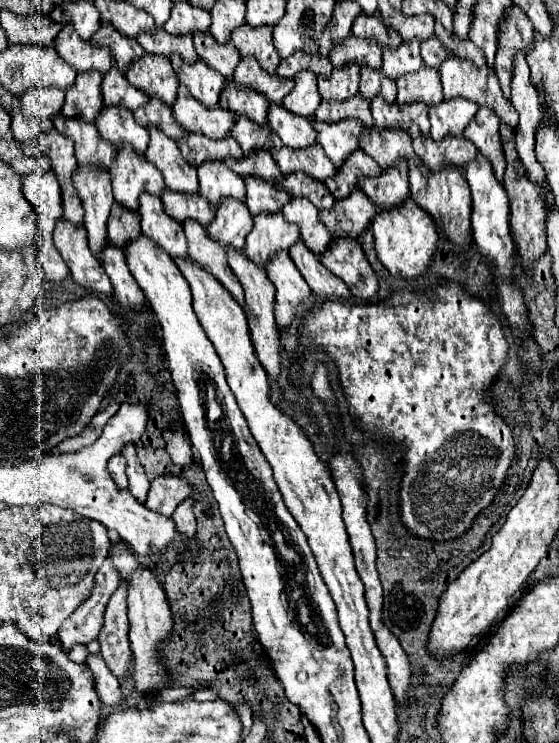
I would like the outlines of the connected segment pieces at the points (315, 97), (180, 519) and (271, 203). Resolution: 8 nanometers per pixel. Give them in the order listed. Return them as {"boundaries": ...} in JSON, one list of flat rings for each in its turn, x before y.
{"boundaries":[[[302,70,300,74,296,74,294,82,296,86,288,96,284,96,282,106,294,114,312,118,322,100,316,86,316,74,312,74,310,70]],[[186,498,184,502,178,504,178,508,172,514,172,518,176,522,176,528,180,530,180,534,184,538,192,538,196,534,196,516,192,512,192,504,194,504,194,500]],[[244,178,246,182,246,206,252,216,262,212,280,212,284,204,288,204,290,194,280,190,274,182,260,178]]]}

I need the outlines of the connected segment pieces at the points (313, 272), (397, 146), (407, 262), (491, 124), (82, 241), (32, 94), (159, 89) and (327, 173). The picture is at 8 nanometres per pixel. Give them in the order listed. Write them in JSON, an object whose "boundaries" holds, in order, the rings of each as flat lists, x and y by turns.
{"boundaries":[[[298,240,296,244,290,246,290,258,294,260,296,268,300,270,300,274,304,276,304,280,308,282,308,286,312,288,314,294,318,296,350,296,348,286,334,276,320,260,316,254,312,254,312,250,308,250,308,246]],[[374,126,364,128,364,132,360,134,360,148,368,156,372,156,382,166,382,170,388,168,392,162,406,158,406,160,414,160,424,174,430,172,416,156,412,148,412,138,408,136,406,130,392,130,392,128,376,130]],[[412,198,404,200,394,208,380,210,372,218,370,228,376,240,378,258,388,268,390,274,402,276,402,278,416,278,428,270,428,264,436,250,436,240,438,240,436,226,434,226,434,220]],[[480,106,472,122,464,128,464,138,468,138,492,162,494,174,502,182,506,160,502,154,498,126,500,126,500,118,494,114,494,110,490,106]],[[60,218,54,230,54,244,70,268,70,276,76,284,82,284,86,290,110,296,110,278,102,270,98,258,90,254,86,230,82,224,72,224,70,220]],[[36,86,36,88,26,90,26,92,20,96,20,108,16,108,16,110,10,112,14,138,16,138,18,142,30,140,30,138,37,138,42,132,53,128,52,116,56,116,56,114,60,112,62,104,64,104,64,90,44,88,44,86]],[[144,54,136,62,132,62,126,70,126,78,132,86,144,90,148,96,160,98,164,104,172,106,176,102,178,78,172,70,170,58]],[[312,144,308,148,298,148,298,150,282,146,280,150,274,150,272,156,284,174,304,172,316,180,324,180,336,174,336,166,318,144]]]}

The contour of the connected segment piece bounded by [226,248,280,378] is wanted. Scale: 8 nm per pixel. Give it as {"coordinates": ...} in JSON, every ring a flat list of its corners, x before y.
{"coordinates":[[228,248,226,250,226,258,230,268,234,270,236,278,240,280,242,288,244,288,244,298,246,298,246,316,248,316,248,326,250,326,250,336,258,354,258,360,262,362,264,370,268,372,270,378,278,378,280,376,280,332,276,328,274,322,274,286,266,274,264,268,256,266,250,258,246,258,244,252,236,250,236,248]]}

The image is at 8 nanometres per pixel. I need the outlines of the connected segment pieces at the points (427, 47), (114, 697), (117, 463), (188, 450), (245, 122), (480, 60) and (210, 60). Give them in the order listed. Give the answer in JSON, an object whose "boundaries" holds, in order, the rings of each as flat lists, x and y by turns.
{"boundaries":[[[432,36,428,42,422,42,422,58,424,64,432,68,440,68,440,62,448,58,448,50,442,46,442,42,436,36]],[[88,654,86,666,96,674,96,692,100,694,102,704,118,708,126,702,126,696,120,688,120,682,114,678,114,674,108,670,104,658,100,654]],[[116,454,116,456,110,458,110,462,108,462,108,472,110,472,110,476,112,476,112,480,116,482,118,488,126,488,126,486,128,486,124,468,126,468,126,462,124,462,124,456,122,456,122,454]],[[164,430,164,440,168,442,168,454,174,464,190,466,192,464,192,446,186,442,182,430]],[[236,116,230,136,240,144,244,154,250,154,252,150,272,150,274,148,270,140,270,128,260,126,244,116]],[[436,22,436,36,444,42,444,46,448,50,452,50,454,56,460,56,460,58,468,58,472,62,476,62,476,66,484,66,486,64,486,58,484,58,484,52,480,48,476,48,470,40,460,40,456,38,456,34,444,30,444,26,440,22]],[[194,32,194,46,202,62,206,62,210,68,218,70,222,76,230,78,234,74,234,68,240,62,240,54,232,42,220,44,210,32]]]}

